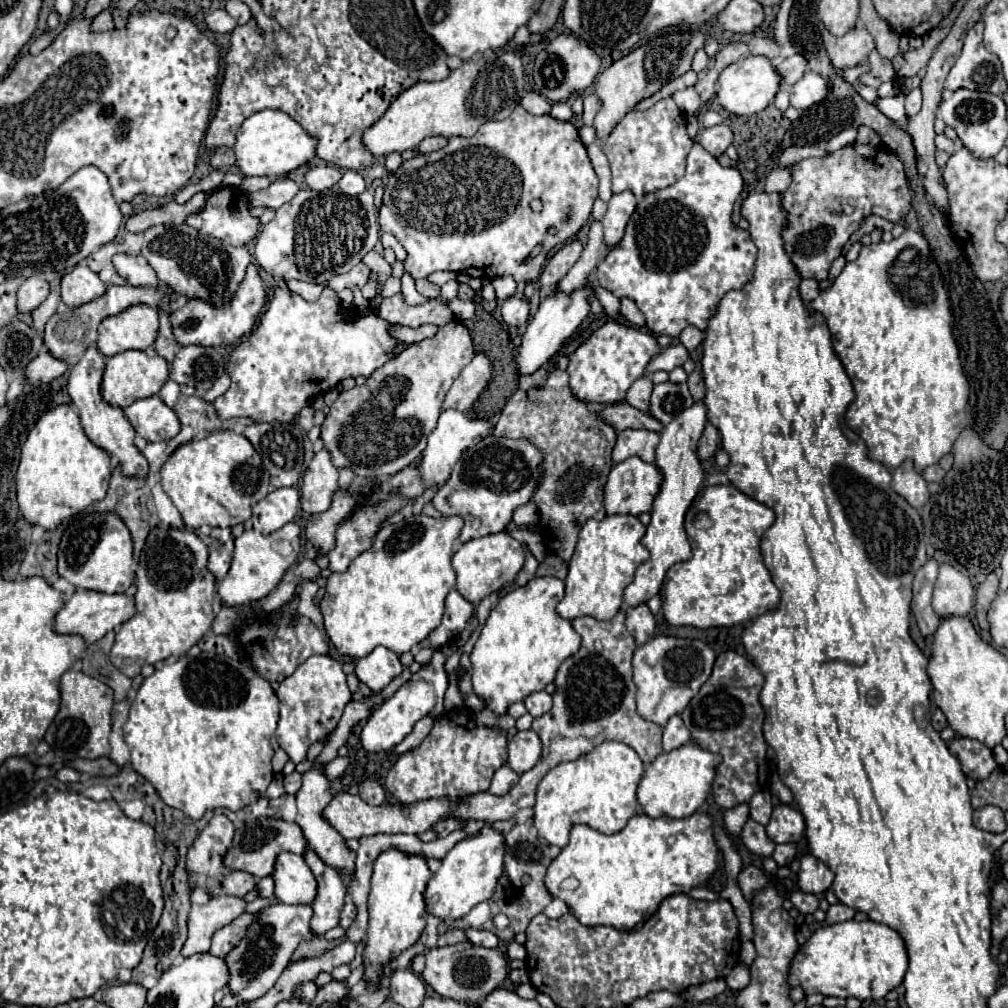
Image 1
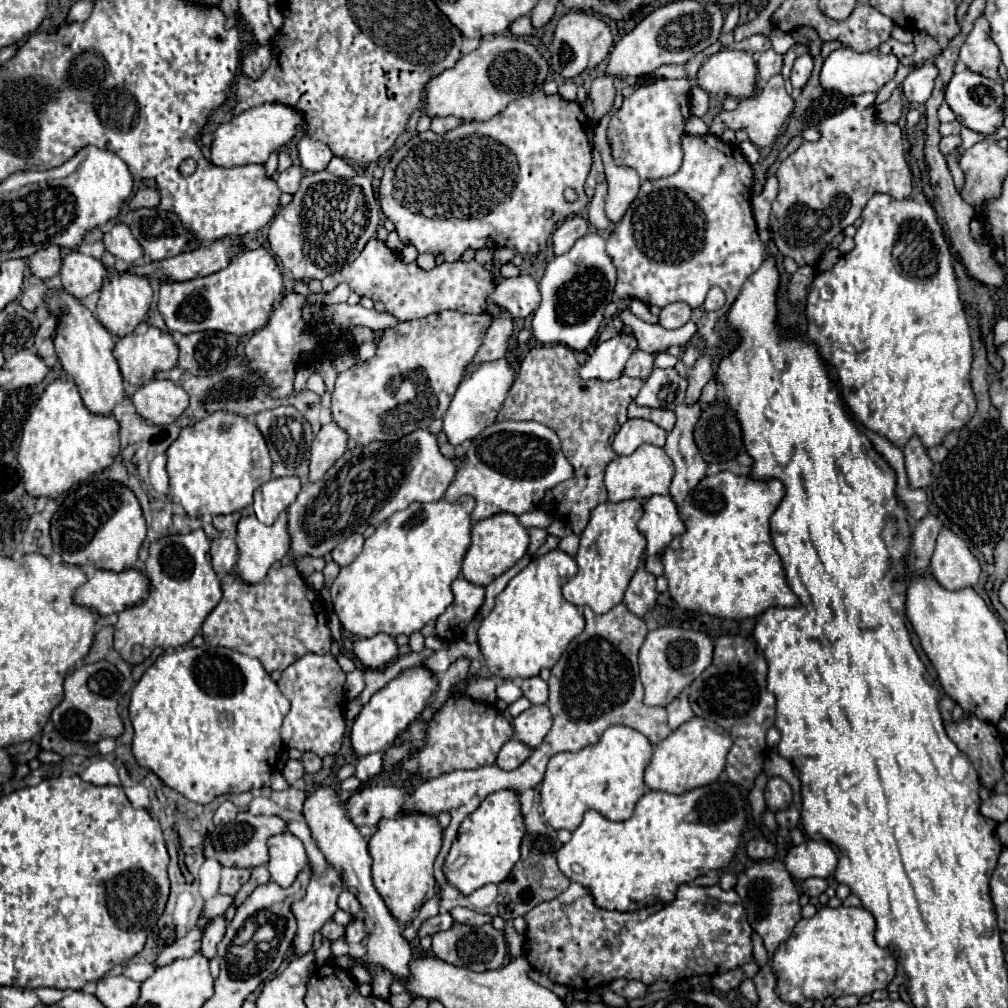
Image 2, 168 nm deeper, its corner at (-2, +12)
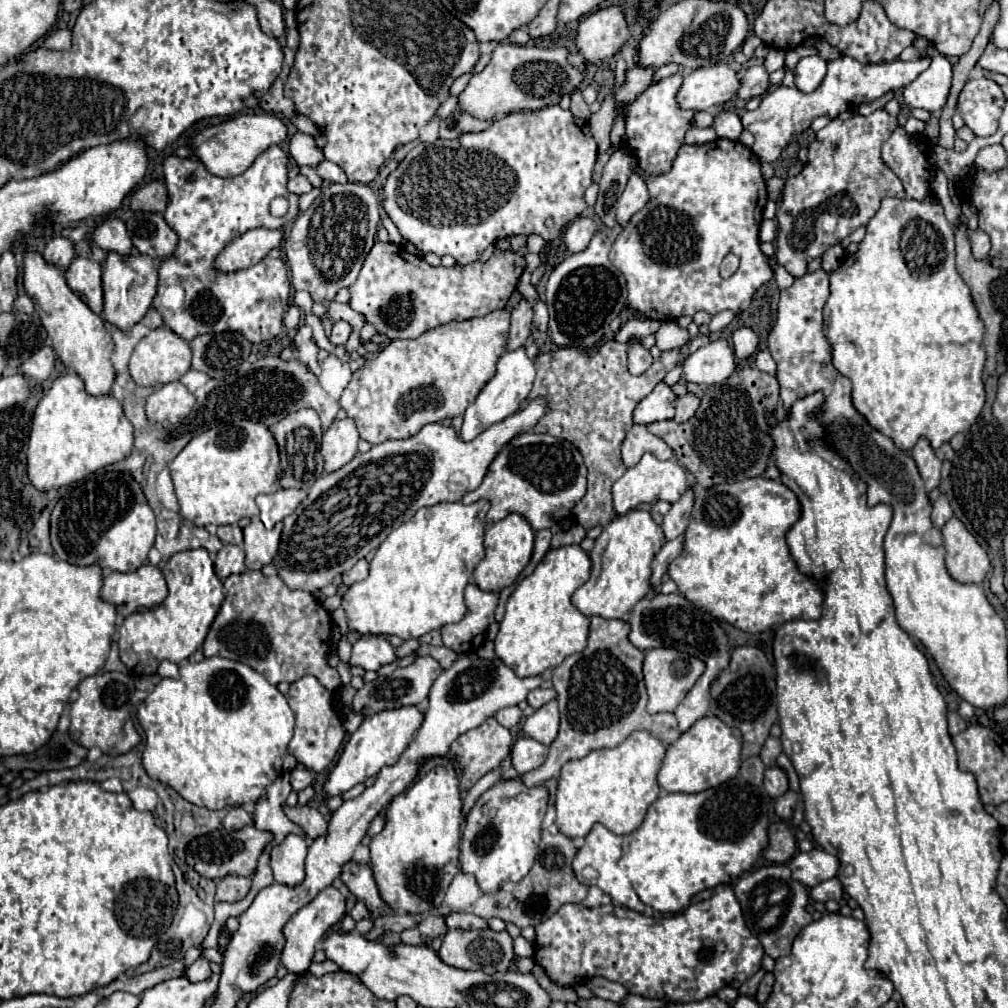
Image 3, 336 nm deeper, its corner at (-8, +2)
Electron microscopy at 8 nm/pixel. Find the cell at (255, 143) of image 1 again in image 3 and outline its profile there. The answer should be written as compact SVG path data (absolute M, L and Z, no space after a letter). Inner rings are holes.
M241 114L237 118L231 118L223 124L219 124L219 126L201 130L191 140L191 146L211 174L229 178L229 176L243 174L257 160L259 154L263 154L271 146L281 144L285 138L287 138L287 126L277 116L273 116L273 114Z

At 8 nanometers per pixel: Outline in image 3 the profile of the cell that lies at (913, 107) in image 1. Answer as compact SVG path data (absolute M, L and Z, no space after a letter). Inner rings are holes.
M935 56L931 60L931 66L903 90L903 98L909 108L939 112L947 100L949 86L951 86L951 64L945 56Z

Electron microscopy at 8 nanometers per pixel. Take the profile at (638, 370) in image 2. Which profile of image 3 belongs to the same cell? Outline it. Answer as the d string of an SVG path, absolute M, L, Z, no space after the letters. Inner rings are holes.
M641 344L629 346L629 372L633 376L643 374L651 366L651 362L653 362L653 358L651 358L649 350L645 350Z

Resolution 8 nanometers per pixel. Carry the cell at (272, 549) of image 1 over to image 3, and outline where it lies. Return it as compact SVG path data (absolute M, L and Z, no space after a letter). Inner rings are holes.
M259 516L251 518L251 524L243 528L245 536L245 566L249 570L261 570L267 564L273 564L273 558L279 550L283 524L277 524L273 530L267 530Z

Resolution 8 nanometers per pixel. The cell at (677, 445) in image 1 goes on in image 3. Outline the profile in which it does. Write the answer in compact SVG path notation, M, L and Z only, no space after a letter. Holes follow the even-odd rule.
M719 338L699 348L683 362L683 378L701 384L713 386L725 382L735 370L735 354L727 340Z

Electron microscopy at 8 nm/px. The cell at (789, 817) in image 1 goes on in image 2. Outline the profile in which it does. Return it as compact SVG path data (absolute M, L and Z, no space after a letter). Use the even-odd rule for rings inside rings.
M779 776L769 778L767 788L765 788L765 802L773 812L785 808L785 804L791 804L791 796L793 796L791 786L783 778Z

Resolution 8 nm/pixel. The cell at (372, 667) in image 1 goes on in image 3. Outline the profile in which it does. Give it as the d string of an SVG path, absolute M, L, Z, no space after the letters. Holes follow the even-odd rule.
M363 636L353 644L351 664L365 670L379 670L385 664L397 660L395 648L383 636Z

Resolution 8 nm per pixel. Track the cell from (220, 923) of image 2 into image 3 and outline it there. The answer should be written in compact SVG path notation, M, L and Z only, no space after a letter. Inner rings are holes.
M199 956L189 968L187 968L187 978L191 980L191 982L201 982L201 980L207 980L209 976L211 976L211 968L209 968L209 960L207 958L203 958L203 956Z

